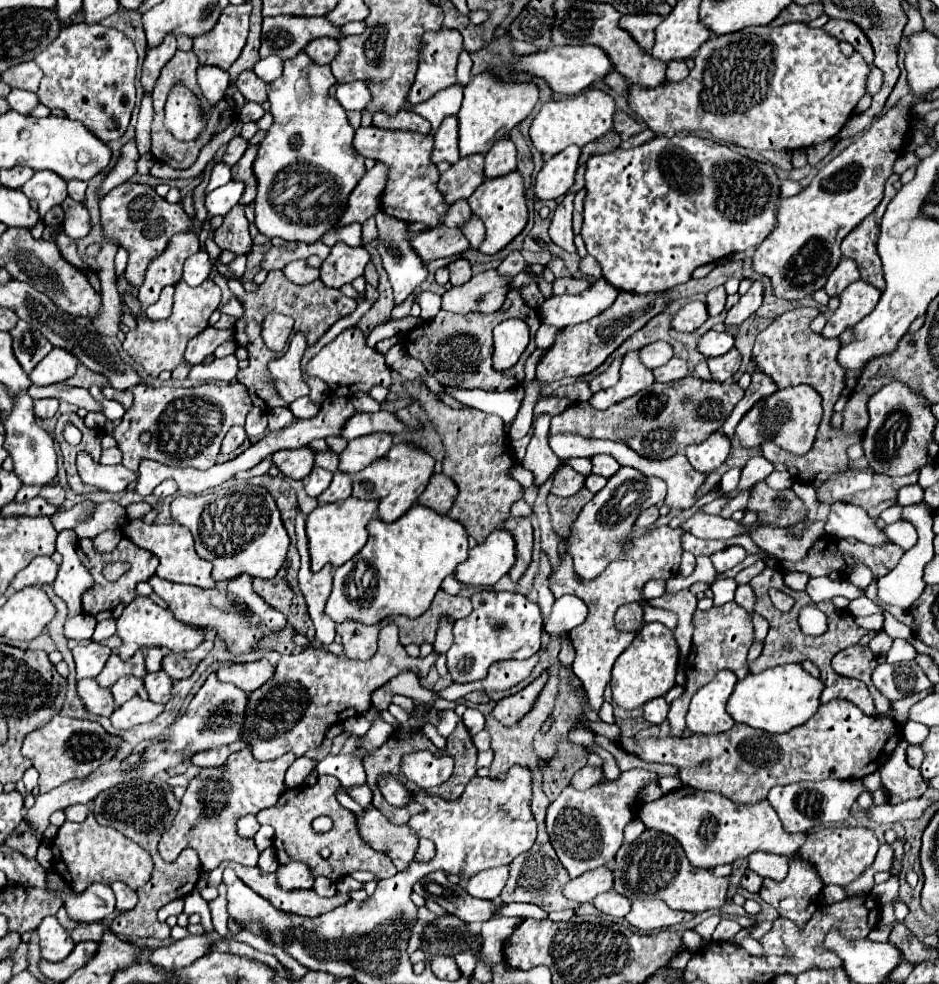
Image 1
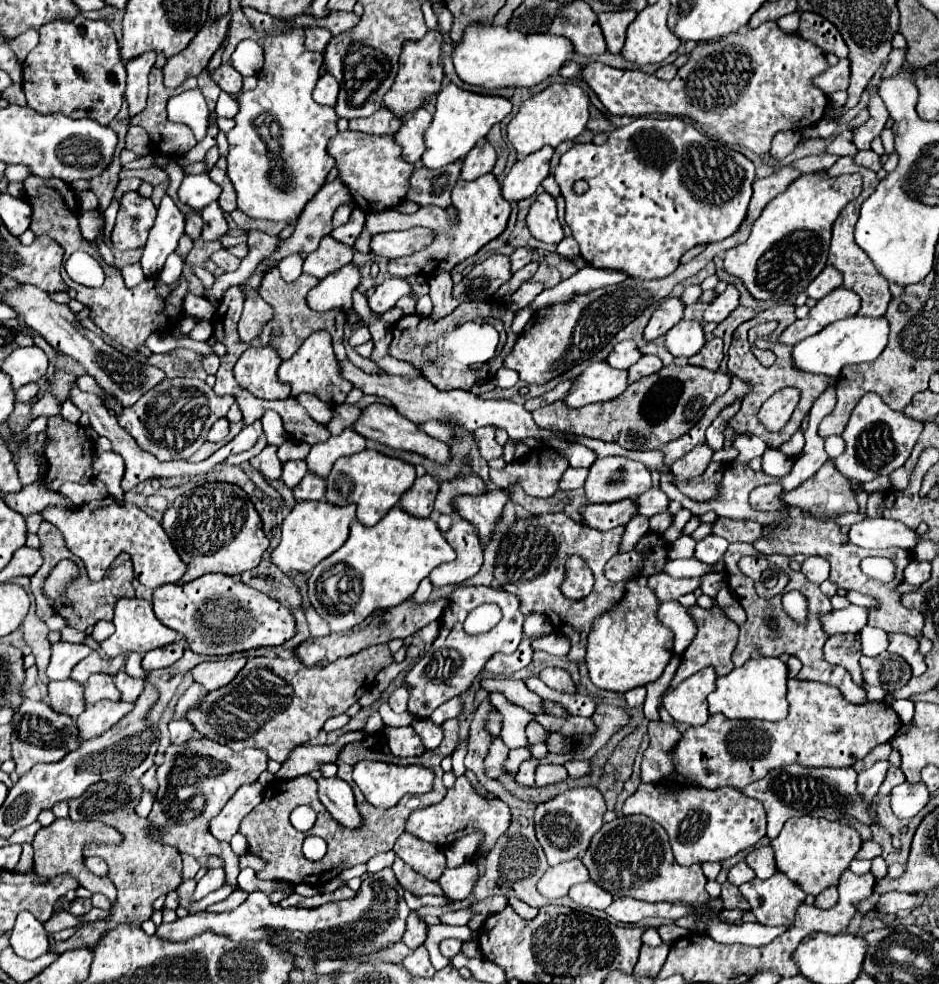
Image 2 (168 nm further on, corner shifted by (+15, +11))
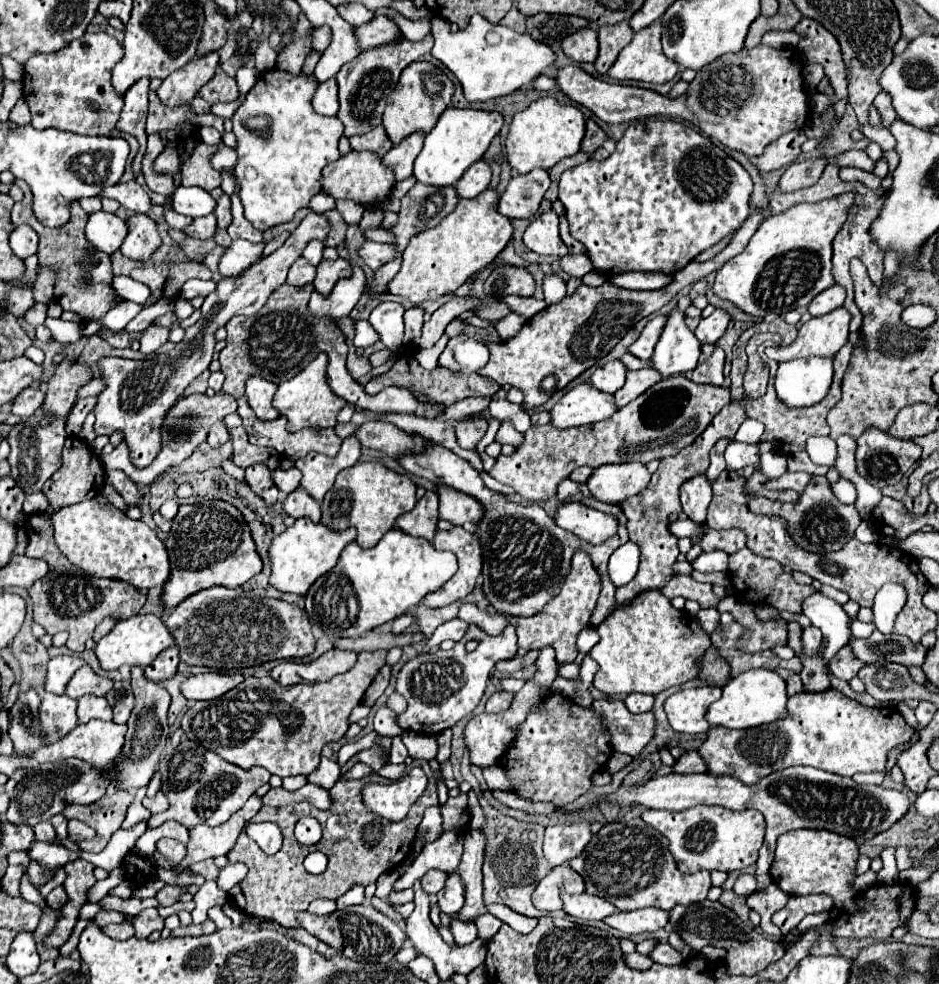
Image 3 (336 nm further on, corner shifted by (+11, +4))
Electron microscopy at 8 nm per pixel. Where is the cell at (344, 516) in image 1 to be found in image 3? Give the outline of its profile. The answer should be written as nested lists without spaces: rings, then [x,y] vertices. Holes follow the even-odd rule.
[[[308,518],[296,520],[270,544],[268,550],[272,564],[270,584],[280,592],[304,596],[320,576],[324,576],[326,572],[330,572],[330,568],[336,566],[340,552],[346,548],[346,544],[354,542],[354,538],[356,530],[344,530],[342,534],[332,534],[332,530],[328,530],[324,524],[308,522]]]

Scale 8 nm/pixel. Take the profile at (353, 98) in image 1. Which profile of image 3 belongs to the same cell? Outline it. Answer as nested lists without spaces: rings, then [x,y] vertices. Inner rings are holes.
[[[330,78],[322,82],[312,98],[312,106],[318,114],[324,116],[336,116],[338,112],[338,90],[336,90],[336,78]]]

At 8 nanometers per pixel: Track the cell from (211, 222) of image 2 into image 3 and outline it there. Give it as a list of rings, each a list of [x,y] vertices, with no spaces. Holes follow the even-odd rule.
[[[208,214],[204,218],[196,218],[182,232],[186,236],[192,236],[192,238],[212,238],[214,232],[216,232],[216,216],[214,214]]]

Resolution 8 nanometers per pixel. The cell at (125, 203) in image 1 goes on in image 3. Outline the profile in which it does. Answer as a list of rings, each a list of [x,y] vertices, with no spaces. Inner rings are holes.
[[[134,214],[126,220],[126,224],[128,236],[122,242],[120,252],[132,260],[148,260],[152,252],[162,246],[162,238],[158,236],[154,220],[150,220],[146,214]]]

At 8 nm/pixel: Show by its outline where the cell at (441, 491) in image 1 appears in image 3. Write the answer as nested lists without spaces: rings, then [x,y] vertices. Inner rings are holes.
[[[428,490],[414,506],[414,510],[402,514],[396,520],[396,528],[402,532],[432,540],[436,534],[436,524],[438,524],[438,494],[434,490]]]

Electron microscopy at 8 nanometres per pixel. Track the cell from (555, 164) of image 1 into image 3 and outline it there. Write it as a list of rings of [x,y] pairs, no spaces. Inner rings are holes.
[[[534,170],[532,174],[514,176],[506,186],[498,202],[498,212],[506,218],[532,218],[540,206],[544,192],[550,186],[548,174],[544,170]]]

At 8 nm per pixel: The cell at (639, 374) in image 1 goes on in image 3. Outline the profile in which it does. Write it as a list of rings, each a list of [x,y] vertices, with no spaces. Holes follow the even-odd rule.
[[[578,384],[568,390],[550,410],[550,424],[556,428],[576,428],[606,420],[616,412],[614,396],[600,394],[600,390],[592,390],[592,386]]]

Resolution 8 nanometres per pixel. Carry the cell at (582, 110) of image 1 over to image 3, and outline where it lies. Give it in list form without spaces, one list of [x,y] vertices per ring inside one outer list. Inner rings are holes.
[[[538,98],[526,110],[518,112],[506,136],[506,160],[518,174],[528,174],[534,168],[550,170],[562,158],[574,156],[584,138],[586,120],[574,104],[558,104],[556,98]]]

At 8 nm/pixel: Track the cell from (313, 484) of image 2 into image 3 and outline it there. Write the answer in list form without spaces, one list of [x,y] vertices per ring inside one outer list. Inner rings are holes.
[[[300,488],[286,496],[282,508],[290,518],[310,518],[316,524],[320,522],[320,504],[314,498],[308,498]]]

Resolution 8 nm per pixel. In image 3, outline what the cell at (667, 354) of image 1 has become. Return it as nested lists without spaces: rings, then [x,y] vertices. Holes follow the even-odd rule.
[[[610,360],[606,362],[602,368],[596,368],[594,374],[590,376],[588,384],[600,392],[606,394],[614,394],[622,384],[624,384],[624,374],[626,374],[626,366],[620,360]]]

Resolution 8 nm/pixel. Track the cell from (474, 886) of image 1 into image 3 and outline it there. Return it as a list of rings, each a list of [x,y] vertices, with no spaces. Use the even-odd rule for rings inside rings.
[[[452,874],[436,896],[438,896],[438,906],[444,914],[456,914],[464,906],[464,886],[460,882],[460,876]]]

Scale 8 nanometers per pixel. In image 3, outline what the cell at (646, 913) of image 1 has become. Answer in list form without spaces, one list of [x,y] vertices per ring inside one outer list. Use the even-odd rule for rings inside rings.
[[[642,908],[634,912],[614,912],[612,916],[604,918],[610,928],[616,928],[628,936],[656,932],[668,924],[668,912],[660,908]]]

